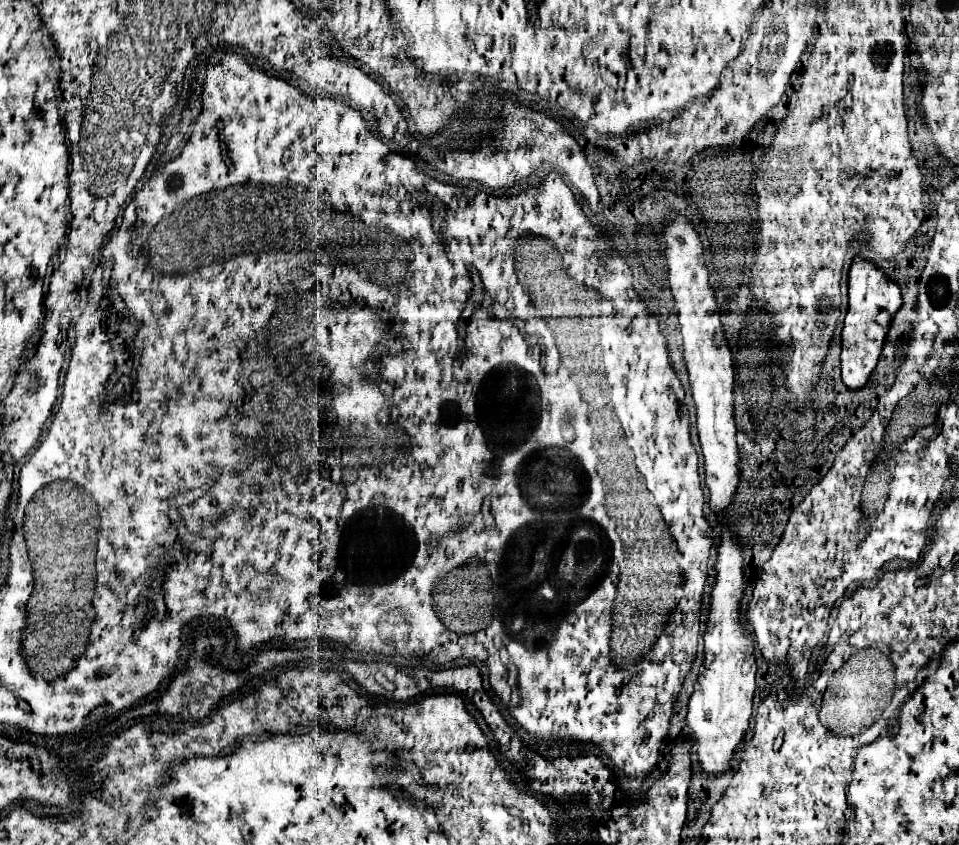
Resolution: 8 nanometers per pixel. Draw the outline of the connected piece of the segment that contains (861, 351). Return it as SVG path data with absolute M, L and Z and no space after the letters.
M856 258L850 268L848 296L850 304L842 330L842 380L848 386L848 390L860 390L878 364L878 356L882 352L882 344L888 332L888 328L876 324L876 316L882 310L888 310L890 316L894 316L902 306L902 296L898 284L886 280L886 276L872 262L860 258Z

